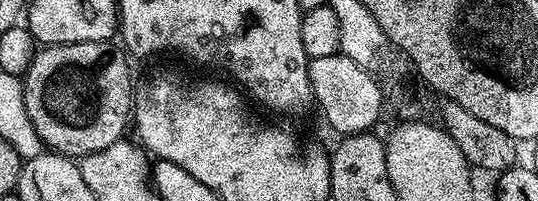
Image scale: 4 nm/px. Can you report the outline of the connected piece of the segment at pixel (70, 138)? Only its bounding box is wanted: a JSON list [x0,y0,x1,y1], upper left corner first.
[23,41,135,159]

